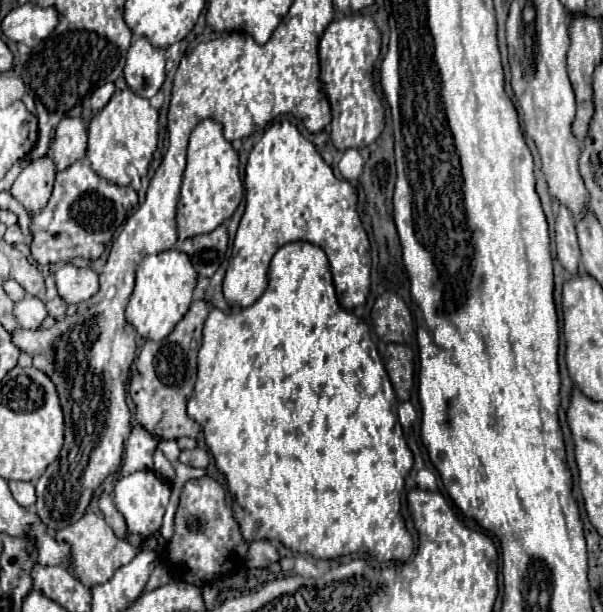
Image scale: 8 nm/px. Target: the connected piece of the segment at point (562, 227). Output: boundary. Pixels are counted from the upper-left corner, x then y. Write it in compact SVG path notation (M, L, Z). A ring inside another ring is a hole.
M560 207L556 217L556 253L558 253L558 261L570 275L582 273L576 221L572 219L570 211L566 211L566 207Z

